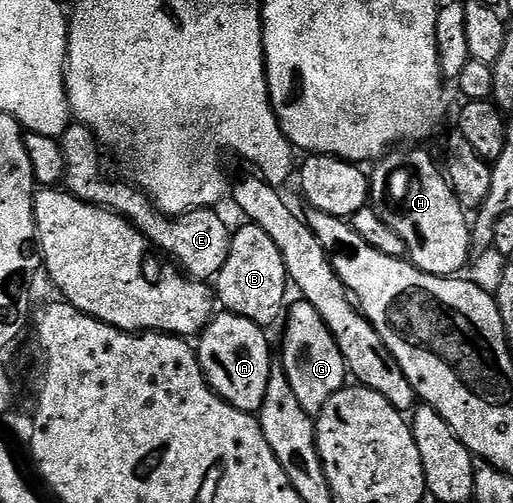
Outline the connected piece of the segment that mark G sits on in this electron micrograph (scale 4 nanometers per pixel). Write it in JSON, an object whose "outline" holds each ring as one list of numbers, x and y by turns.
{"outline":[[301,298,295,300,284,316,286,337,282,340,280,363,288,374,288,382,292,382,292,390,296,390,296,398,300,398,300,406,304,406,308,413,317,414,336,393,347,387,348,369,344,354,338,349,330,327,324,318,320,318,316,306]]}

